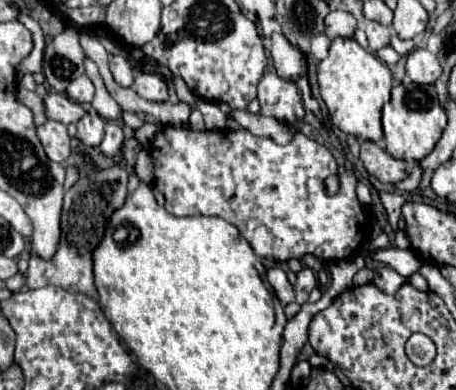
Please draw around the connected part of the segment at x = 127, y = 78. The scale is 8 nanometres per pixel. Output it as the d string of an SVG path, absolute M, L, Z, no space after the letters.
M114 55L110 59L110 71L112 71L116 83L120 83L122 87L130 87L134 83L134 71L130 67L130 61L122 55Z

